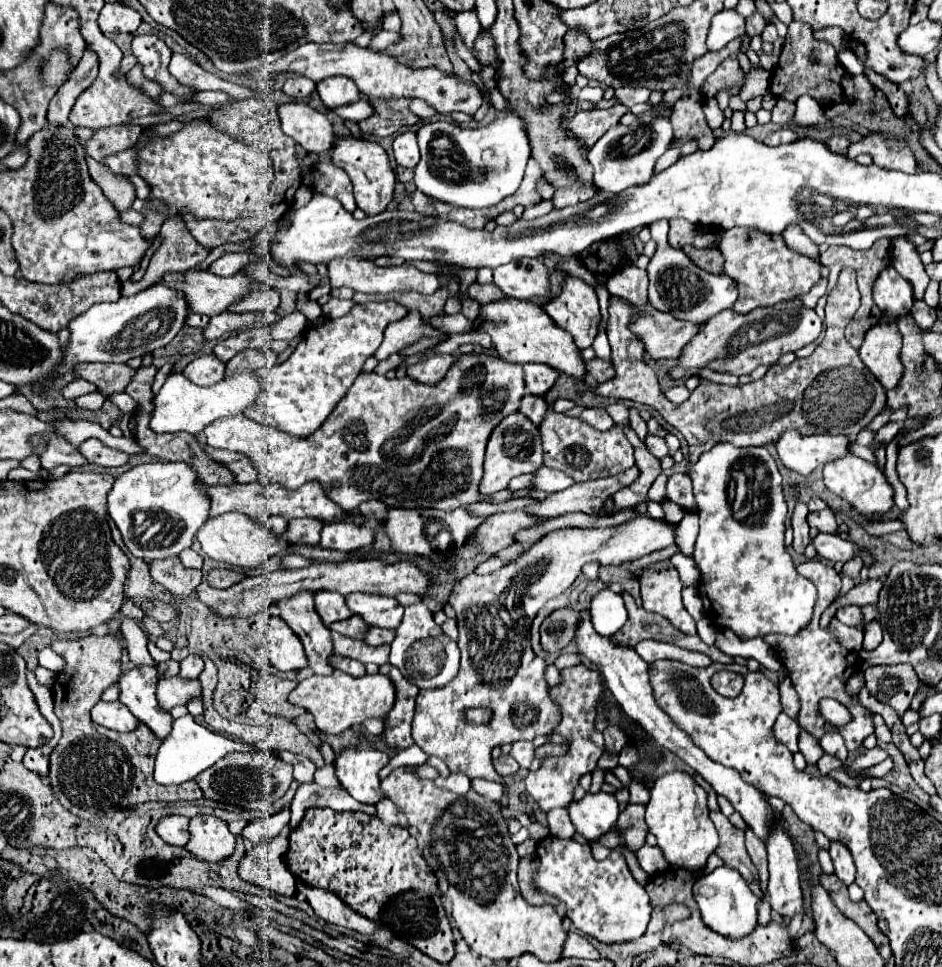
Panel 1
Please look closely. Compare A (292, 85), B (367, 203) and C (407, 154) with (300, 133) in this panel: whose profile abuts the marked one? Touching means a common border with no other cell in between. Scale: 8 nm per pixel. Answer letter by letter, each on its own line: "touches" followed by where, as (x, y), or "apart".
A: touches (298, 98)
B: touches (330, 148)
C: apart

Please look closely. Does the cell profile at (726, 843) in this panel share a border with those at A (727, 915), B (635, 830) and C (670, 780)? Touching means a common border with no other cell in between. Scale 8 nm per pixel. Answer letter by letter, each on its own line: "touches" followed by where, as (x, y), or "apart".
A: touches (738, 871)
B: apart
C: touches (716, 831)

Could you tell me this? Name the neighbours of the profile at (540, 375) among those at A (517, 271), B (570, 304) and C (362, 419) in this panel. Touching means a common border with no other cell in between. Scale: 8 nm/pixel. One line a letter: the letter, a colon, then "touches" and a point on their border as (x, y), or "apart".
A: apart
B: apart
C: touches (524, 378)

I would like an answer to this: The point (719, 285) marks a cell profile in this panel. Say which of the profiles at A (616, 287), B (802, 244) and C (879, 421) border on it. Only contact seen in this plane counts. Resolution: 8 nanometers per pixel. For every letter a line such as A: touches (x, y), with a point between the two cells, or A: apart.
A: touches (647, 287)
B: apart
C: apart

